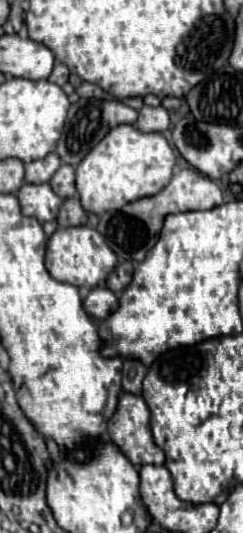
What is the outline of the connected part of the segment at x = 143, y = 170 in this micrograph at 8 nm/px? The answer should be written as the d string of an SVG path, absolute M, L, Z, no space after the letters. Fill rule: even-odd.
M118 125L76 167L76 189L80 195L82 209L94 215L102 215L112 209L122 209L126 203L132 203L136 199L152 197L170 181L174 163L174 151L160 133L142 133L132 125Z

